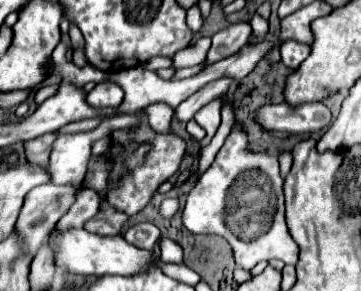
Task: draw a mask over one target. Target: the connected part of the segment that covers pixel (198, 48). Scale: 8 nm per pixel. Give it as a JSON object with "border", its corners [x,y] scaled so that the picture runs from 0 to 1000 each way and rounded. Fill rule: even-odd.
{"border":[[[560,127],[543,144],[535,144],[524,165],[490,179],[479,192],[479,227],[485,234],[518,234],[518,227],[540,227],[557,220],[568,206],[573,179],[584,158],[582,127]]]}

